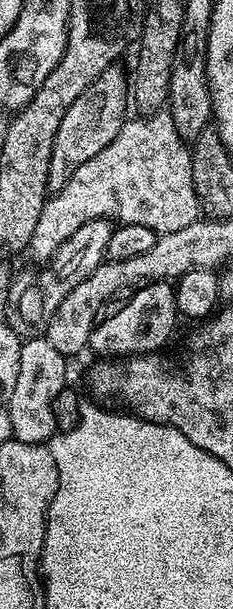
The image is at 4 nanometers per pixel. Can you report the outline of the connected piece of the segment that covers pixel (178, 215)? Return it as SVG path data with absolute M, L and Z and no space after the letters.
M159 110L149 114L142 114L137 117L127 119L126 125L122 128L120 134L116 134L116 138L112 138L112 142L108 142L108 146L104 146L104 150L100 150L100 154L96 154L96 158L88 158L88 162L84 162L84 166L80 166L80 170L76 170L76 174L72 174L72 178L68 178L66 185L53 193L47 199L44 210L40 210L40 222L36 222L36 230L32 230L32 238L28 249L28 256L34 259L34 262L45 262L50 260L56 250L60 250L60 246L68 238L72 238L72 234L76 234L76 230L80 230L80 226L84 226L84 222L92 222L103 218L113 218L118 224L139 224L140 226L148 226L156 233L171 232L172 230L184 230L184 226L192 226L192 222L200 219L200 209L198 207L198 199L196 198L196 186L192 182L192 158L190 157L190 148L187 141L180 138L180 134L176 130L176 122L172 122L169 111Z

